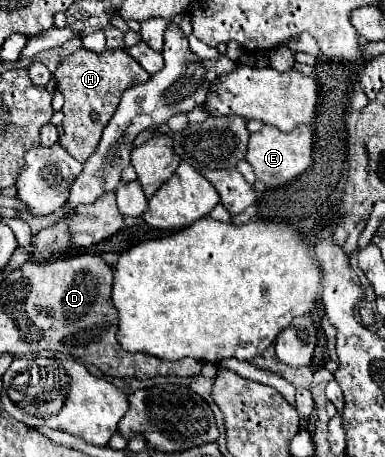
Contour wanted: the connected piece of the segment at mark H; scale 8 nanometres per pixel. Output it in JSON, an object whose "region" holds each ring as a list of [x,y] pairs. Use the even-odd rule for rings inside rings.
{"region":[[[77,49],[57,65],[53,75],[57,79],[57,89],[65,97],[65,135],[59,139],[59,143],[81,163],[85,163],[97,151],[101,133],[117,111],[123,91],[151,79],[151,75],[125,49],[105,49],[103,53]]]}

